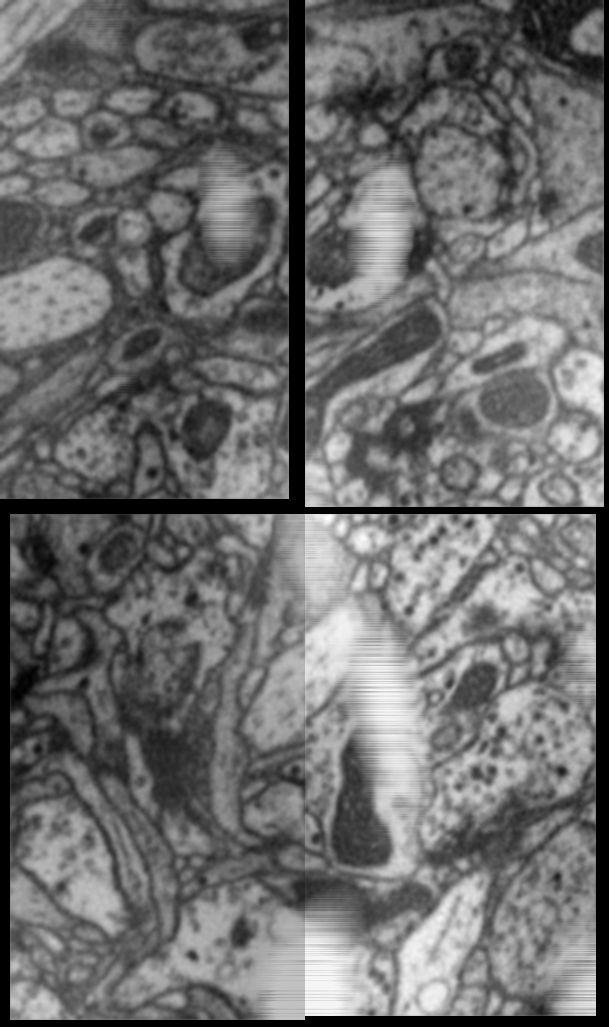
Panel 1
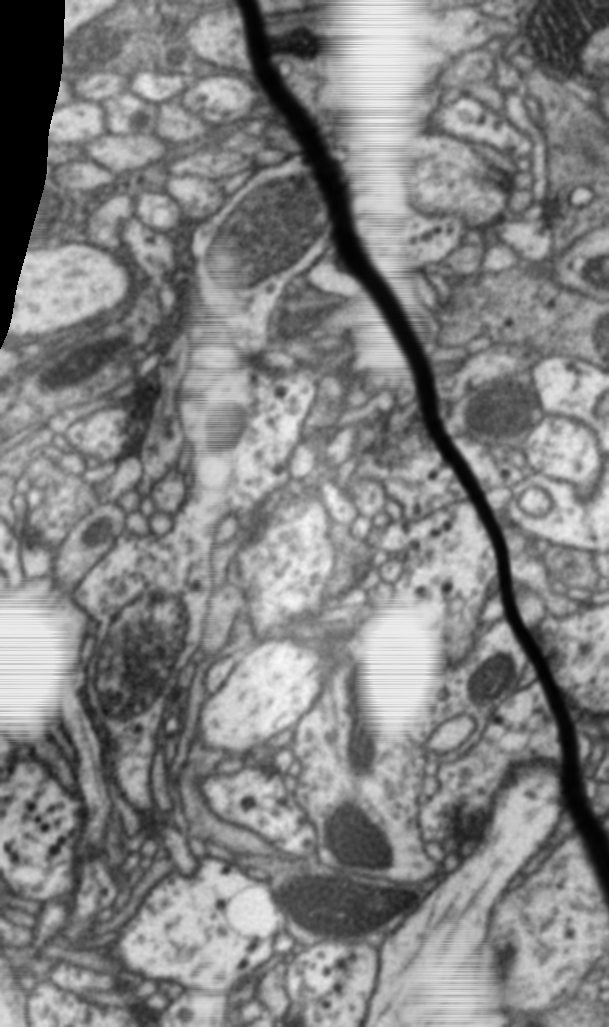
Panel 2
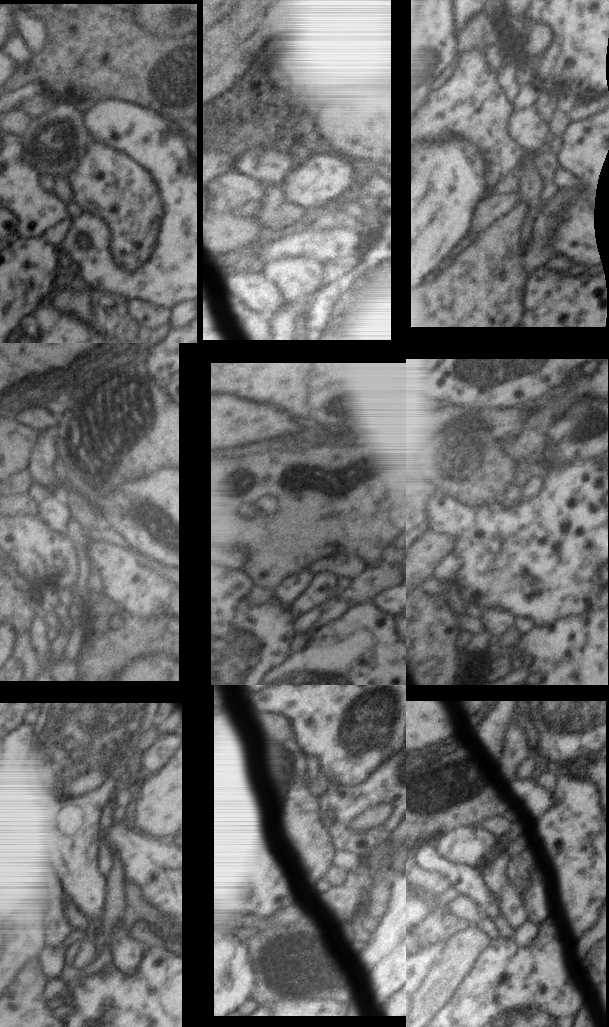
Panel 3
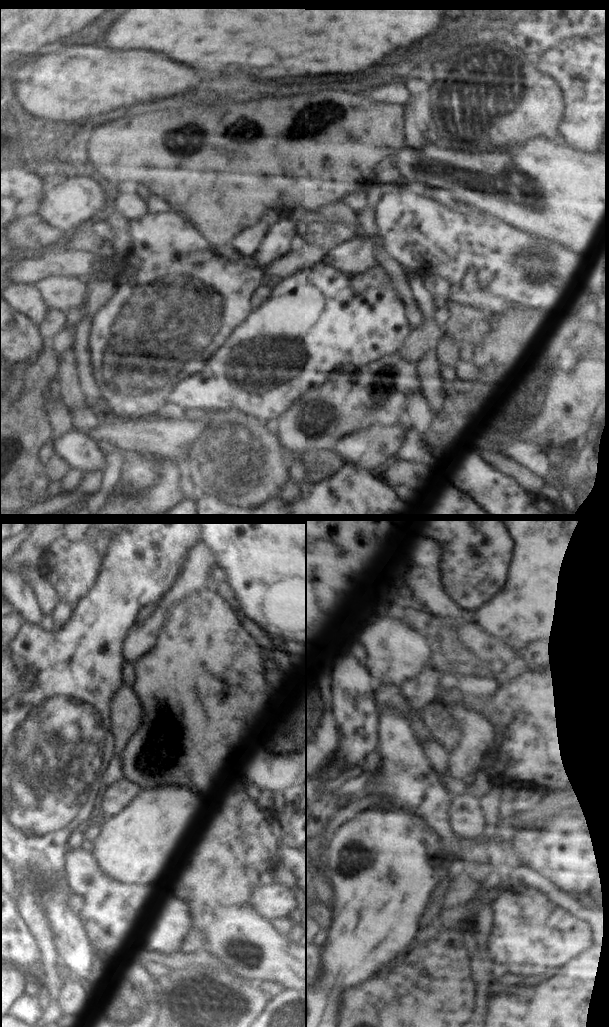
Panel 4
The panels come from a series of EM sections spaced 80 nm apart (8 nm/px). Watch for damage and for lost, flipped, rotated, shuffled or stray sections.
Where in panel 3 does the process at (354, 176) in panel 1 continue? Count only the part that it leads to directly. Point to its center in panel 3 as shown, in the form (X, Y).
(374, 581)

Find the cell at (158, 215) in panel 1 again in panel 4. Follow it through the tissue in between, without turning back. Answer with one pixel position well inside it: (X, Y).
(61, 292)

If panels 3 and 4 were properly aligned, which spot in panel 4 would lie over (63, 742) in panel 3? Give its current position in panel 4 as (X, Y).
(24, 781)

